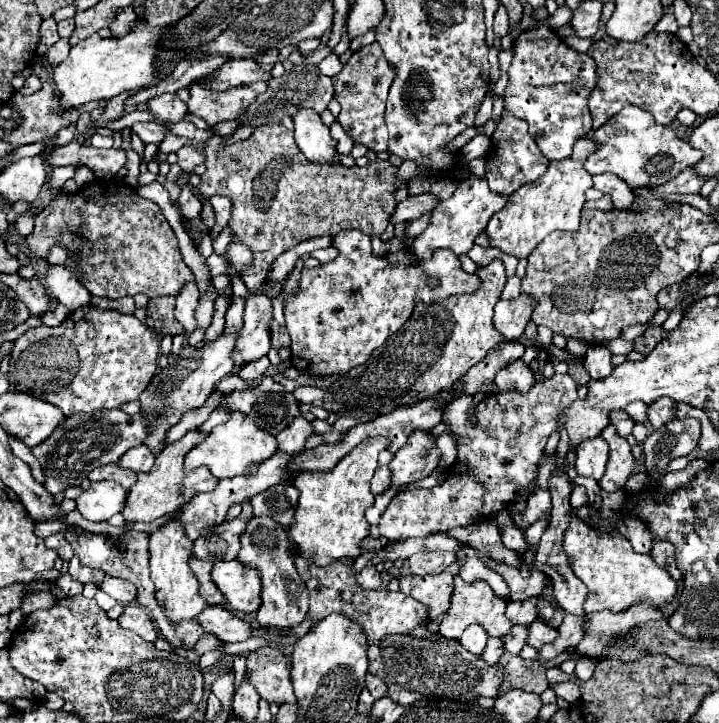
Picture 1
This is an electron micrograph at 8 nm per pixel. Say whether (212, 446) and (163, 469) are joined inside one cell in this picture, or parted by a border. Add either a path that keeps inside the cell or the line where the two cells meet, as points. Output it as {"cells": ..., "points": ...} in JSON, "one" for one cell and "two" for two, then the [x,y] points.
{"cells":"two","points":[[210,433],[206,440],[186,454],[184,468],[186,472],[189,472],[199,467],[208,467],[210,472],[219,480]]}

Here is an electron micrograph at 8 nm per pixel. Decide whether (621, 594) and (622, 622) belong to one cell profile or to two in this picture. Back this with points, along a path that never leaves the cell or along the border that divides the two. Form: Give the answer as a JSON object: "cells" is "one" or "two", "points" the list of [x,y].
{"cells":"two","points":[[585,613],[596,613],[599,611],[620,613],[643,601],[648,602],[649,605],[657,609],[662,609]]}

